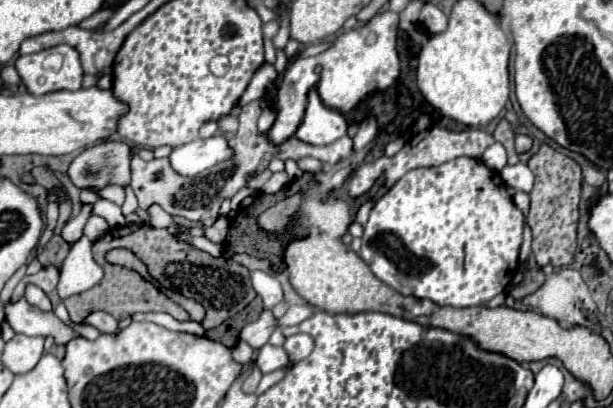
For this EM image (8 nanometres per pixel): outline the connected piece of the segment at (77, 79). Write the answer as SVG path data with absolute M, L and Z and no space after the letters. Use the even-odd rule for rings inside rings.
M58 45L52 49L44 49L32 55L20 55L16 61L18 75L32 95L46 95L60 89L76 91L82 87L84 69L78 57L78 51L70 45ZM58 51L63 56L62 69L54 70L43 67L43 61L48 53Z

